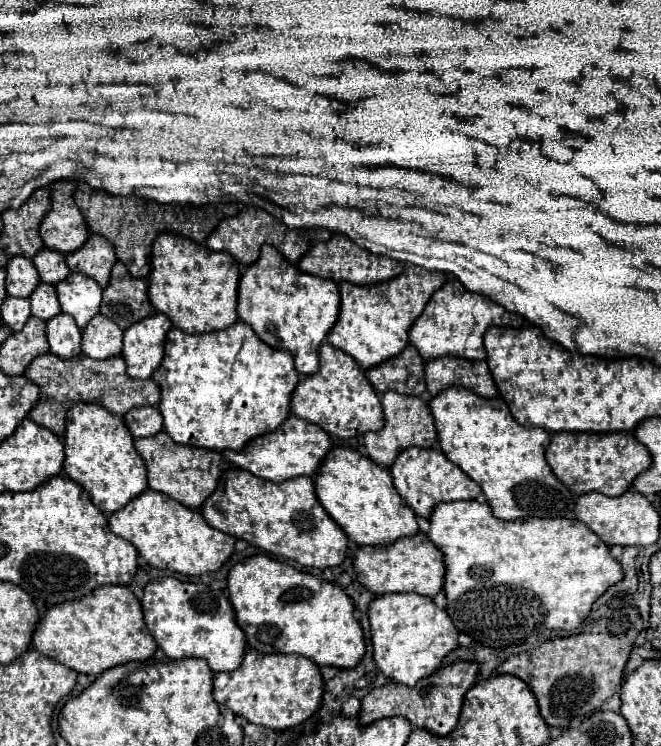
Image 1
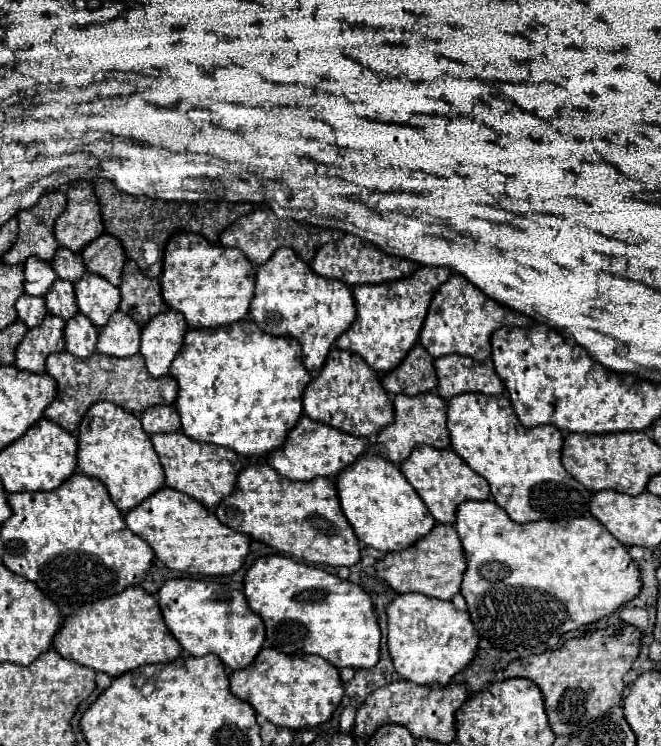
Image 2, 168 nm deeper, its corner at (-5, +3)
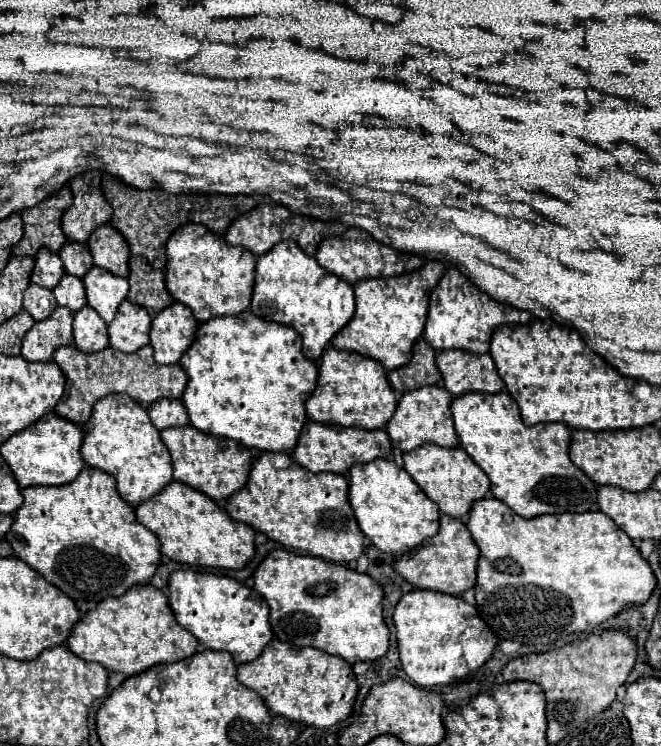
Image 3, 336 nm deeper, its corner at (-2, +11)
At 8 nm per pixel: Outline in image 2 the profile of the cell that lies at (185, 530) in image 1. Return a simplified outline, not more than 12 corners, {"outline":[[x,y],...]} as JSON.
{"outline":[[166,486],[124,522],[158,560],[232,574],[248,536]]}

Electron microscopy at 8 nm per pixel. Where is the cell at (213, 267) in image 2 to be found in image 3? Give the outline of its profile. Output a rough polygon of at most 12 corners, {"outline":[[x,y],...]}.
{"outline":[[201,224],[167,242],[167,290],[199,322],[241,314],[257,258]]}

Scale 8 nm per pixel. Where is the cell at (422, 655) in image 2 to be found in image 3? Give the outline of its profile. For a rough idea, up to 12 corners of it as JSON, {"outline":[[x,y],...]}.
{"outline":[[401,596],[403,670],[433,688],[491,660],[497,636],[463,598]]}

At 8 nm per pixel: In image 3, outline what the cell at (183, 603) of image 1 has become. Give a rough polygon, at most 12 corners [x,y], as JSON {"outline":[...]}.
{"outline":[[177,570],[177,622],[237,664],[273,638],[267,602],[217,574]]}

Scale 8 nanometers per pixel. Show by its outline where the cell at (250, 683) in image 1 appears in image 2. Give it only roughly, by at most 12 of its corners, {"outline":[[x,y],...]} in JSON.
{"outline":[[262,648],[230,672],[230,692],[268,722],[304,730],[330,720],[338,668]]}

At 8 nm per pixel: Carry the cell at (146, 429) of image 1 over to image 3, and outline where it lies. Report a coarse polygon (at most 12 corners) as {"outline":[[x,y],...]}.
{"outline":[[181,400],[149,406],[157,430],[189,424]]}

